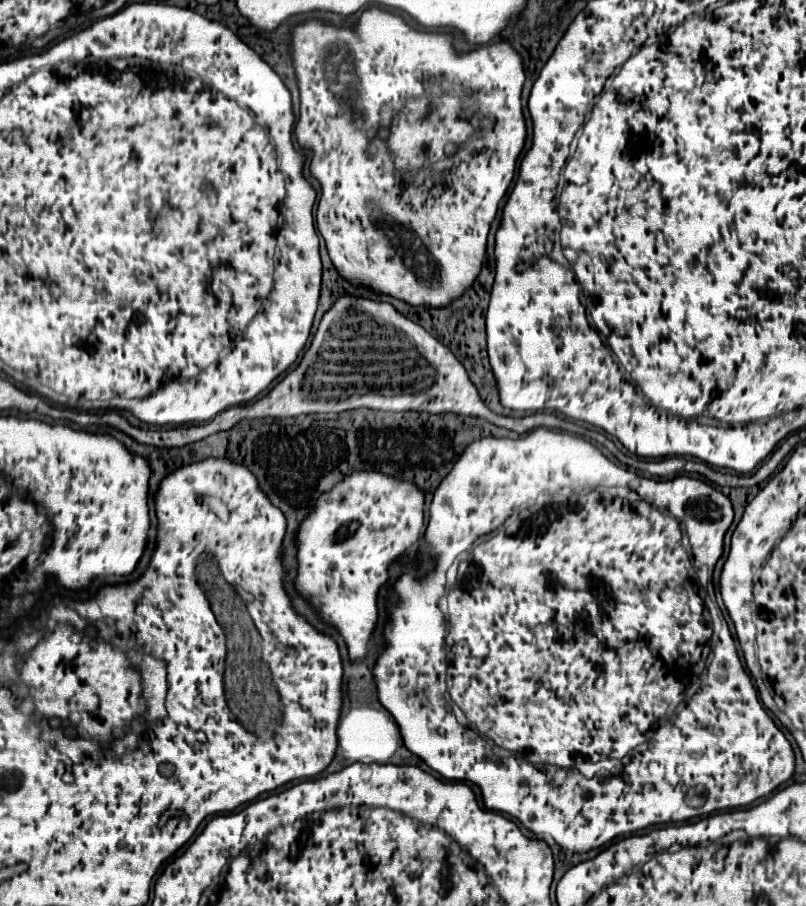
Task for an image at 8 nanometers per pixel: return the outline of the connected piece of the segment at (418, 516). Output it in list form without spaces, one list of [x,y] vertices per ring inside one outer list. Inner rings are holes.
[[[356,472],[344,478],[330,492],[322,494],[316,508],[298,530],[298,576],[296,590],[330,622],[346,640],[350,658],[362,658],[368,650],[368,636],[376,626],[376,596],[388,580],[388,566],[406,550],[418,548],[422,528],[424,494],[410,482],[384,476],[380,472]]]

